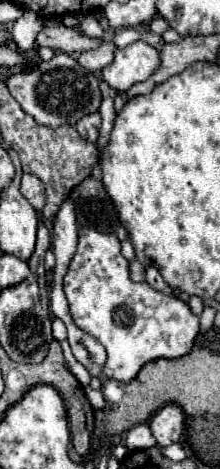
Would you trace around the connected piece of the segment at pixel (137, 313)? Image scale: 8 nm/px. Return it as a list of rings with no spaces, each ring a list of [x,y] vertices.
[[[88,227],[78,231],[78,251],[70,263],[70,269],[64,277],[64,293],[70,305],[72,321],[78,329],[98,339],[106,349],[106,365],[102,367],[102,375],[128,383],[132,381],[142,365],[154,359],[178,359],[184,357],[200,331],[200,319],[190,311],[190,305],[174,295],[166,295],[148,283],[134,283],[130,279],[130,263],[124,259],[120,251],[120,241],[114,233],[100,233]]]

